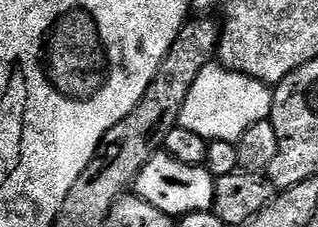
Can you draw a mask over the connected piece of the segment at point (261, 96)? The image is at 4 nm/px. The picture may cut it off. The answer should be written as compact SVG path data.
M213 61L194 80L194 86L186 97L186 105L182 105L179 126L209 141L217 139L236 143L242 133L250 129L250 125L258 125L258 121L263 119L271 120L272 93L273 88L269 84Z

